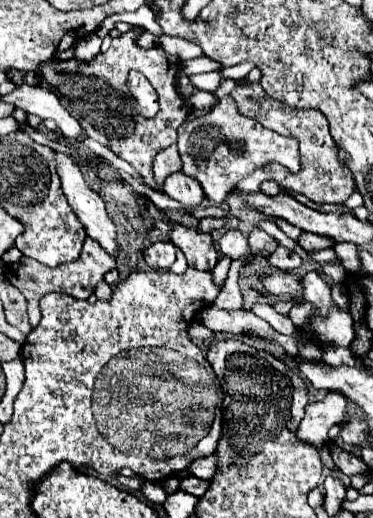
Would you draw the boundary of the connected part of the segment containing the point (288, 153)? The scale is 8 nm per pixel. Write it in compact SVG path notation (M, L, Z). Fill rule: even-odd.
M230 96L222 98L210 114L196 120L186 120L178 128L178 150L184 162L182 172L196 178L202 184L206 198L214 204L222 204L226 194L234 190L240 180L240 172L252 172L266 166L268 162L280 162L292 172L300 170L296 138L274 134L260 122L242 116Z

